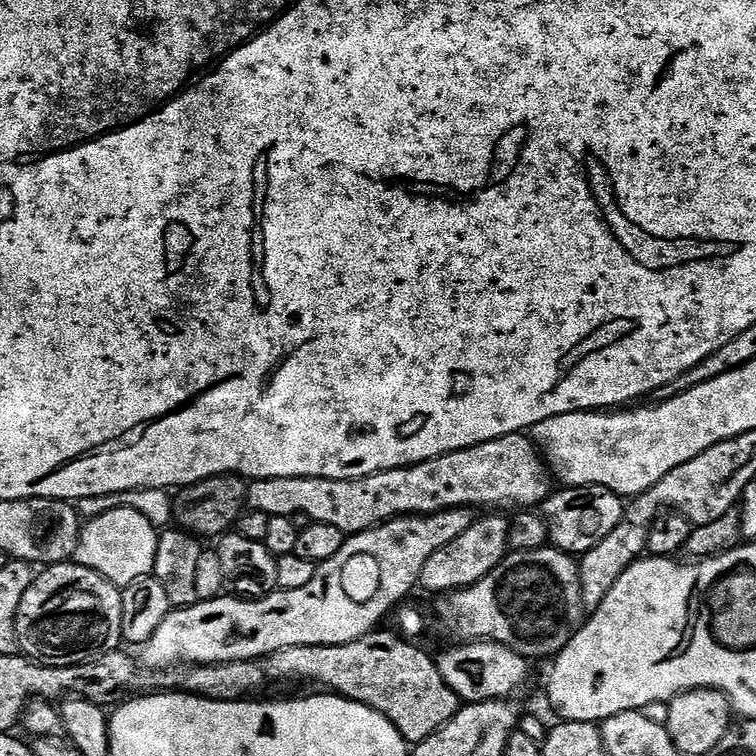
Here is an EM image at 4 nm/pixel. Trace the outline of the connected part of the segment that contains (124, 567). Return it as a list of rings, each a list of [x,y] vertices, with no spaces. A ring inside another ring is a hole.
[[[110,510],[106,514],[98,514],[98,518],[87,521],[81,527],[74,560],[75,563],[102,574],[102,578],[111,584],[127,586],[138,582],[143,576],[152,575],[154,554],[158,550],[159,541],[158,529],[146,522],[138,510]]]

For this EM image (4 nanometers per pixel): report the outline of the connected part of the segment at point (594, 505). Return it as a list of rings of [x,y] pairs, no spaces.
[[[588,484],[584,488],[561,487],[553,491],[542,505],[542,515],[548,527],[548,539],[551,547],[559,552],[583,554],[594,550],[618,522],[622,522],[626,504],[617,492],[611,492],[606,486]]]

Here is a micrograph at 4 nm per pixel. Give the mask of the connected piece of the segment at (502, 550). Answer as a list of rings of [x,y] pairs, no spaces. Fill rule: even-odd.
[[[504,514],[481,516],[484,517],[481,520],[480,517],[475,519],[470,530],[466,530],[466,534],[458,534],[458,538],[454,538],[454,542],[442,546],[442,550],[430,554],[430,562],[426,562],[426,566],[422,566],[420,575],[422,588],[428,592],[441,592],[440,594],[458,592],[462,588],[472,588],[482,578],[486,578],[486,574],[490,574],[490,570],[494,570],[494,566],[503,562],[510,551],[508,547],[509,517]]]

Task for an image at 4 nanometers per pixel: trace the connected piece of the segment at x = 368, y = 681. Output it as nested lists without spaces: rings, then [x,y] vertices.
[[[377,630],[338,646],[290,646],[257,660],[184,666],[171,673],[176,683],[173,685],[181,692],[205,696],[208,700],[243,700],[255,697],[267,680],[309,680],[312,684],[325,684],[329,693],[357,700],[382,714],[405,742],[415,746],[442,730],[460,711],[462,701],[446,686],[446,678],[442,678],[439,663],[433,657],[431,660],[422,649],[412,645],[415,643],[401,638],[395,631],[384,631]]]

